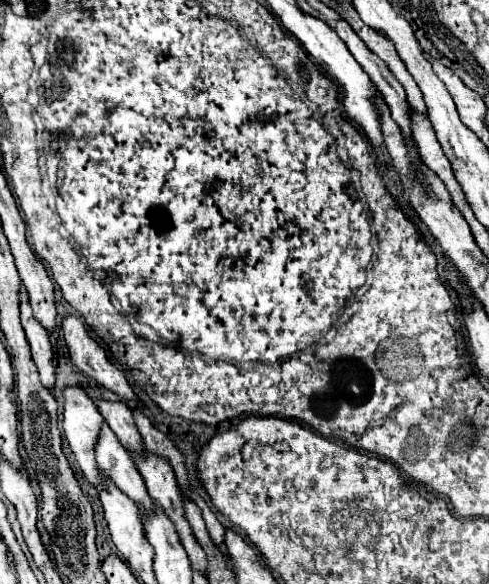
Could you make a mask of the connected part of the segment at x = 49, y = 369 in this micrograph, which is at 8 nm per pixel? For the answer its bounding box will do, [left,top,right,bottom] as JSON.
[21,289,55,393]

